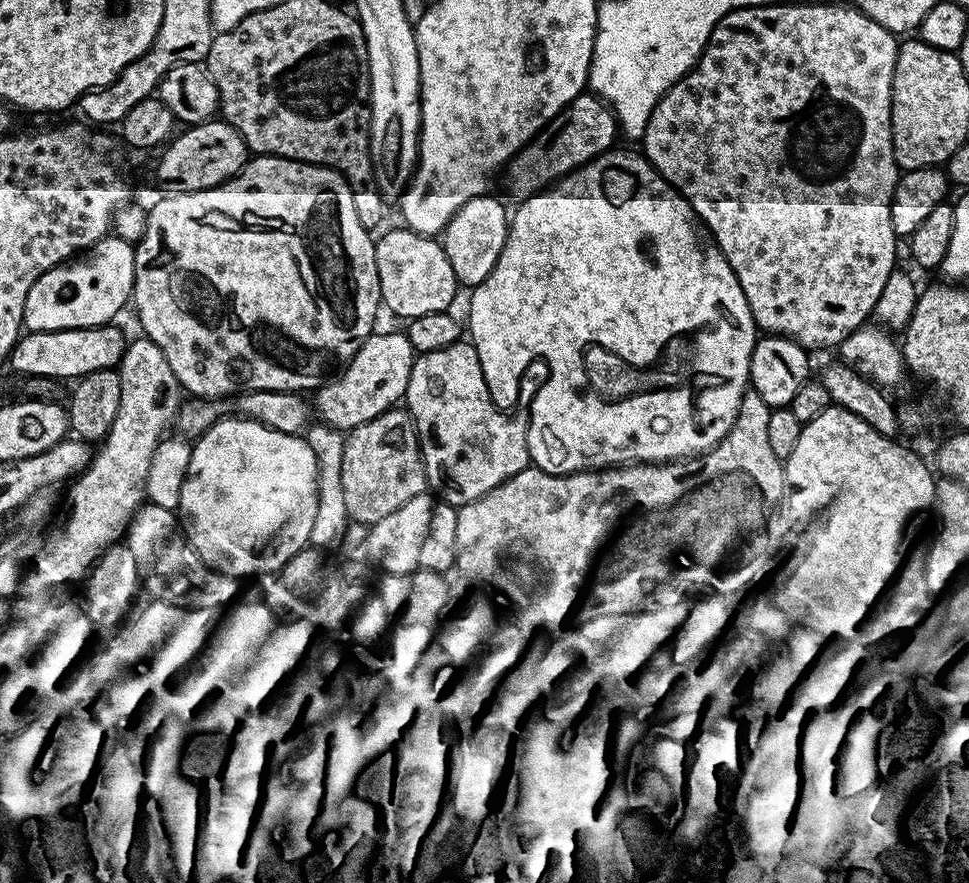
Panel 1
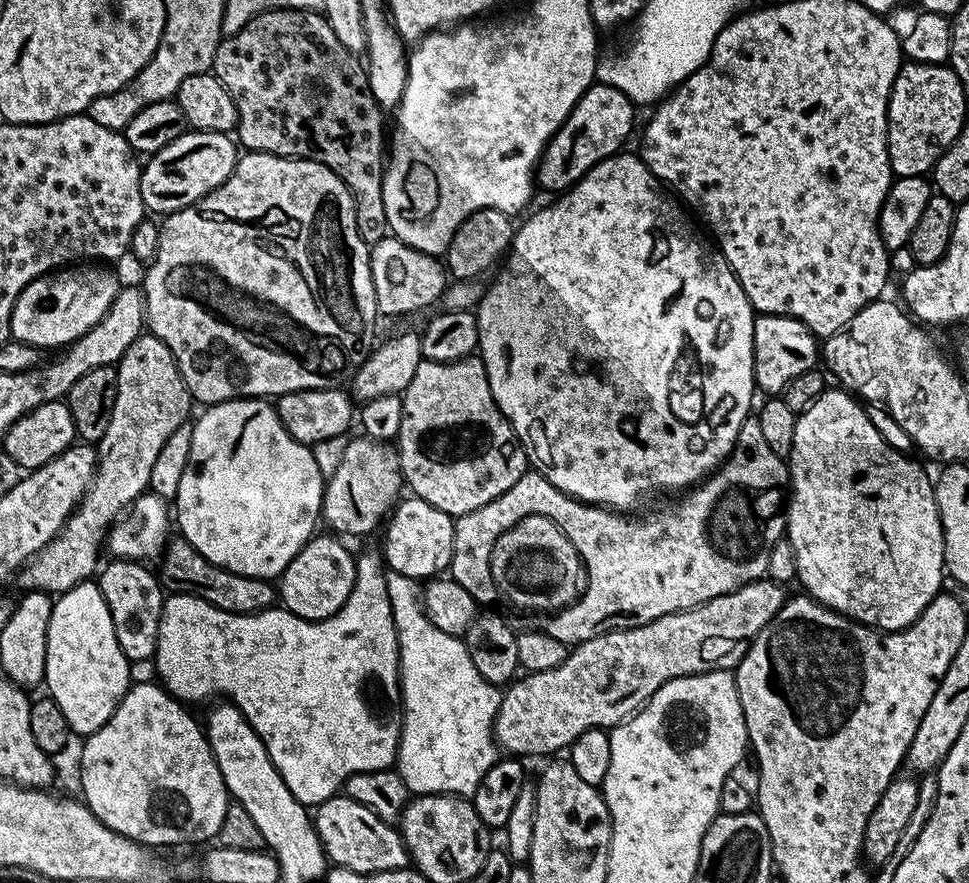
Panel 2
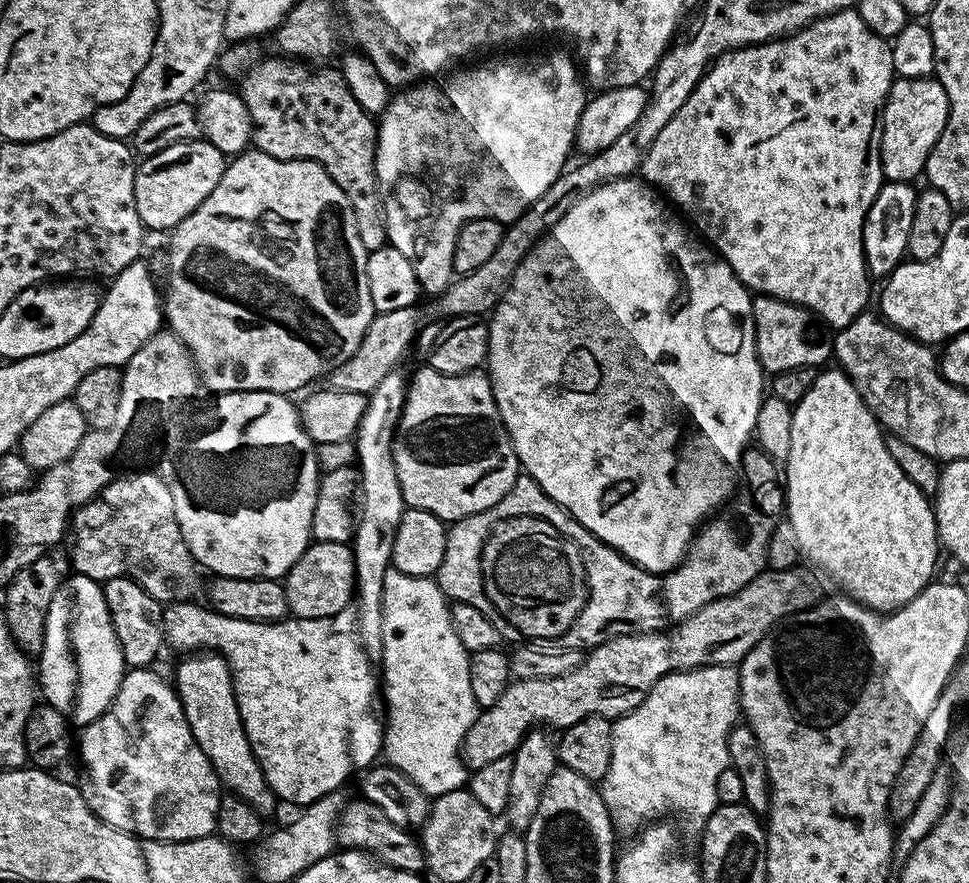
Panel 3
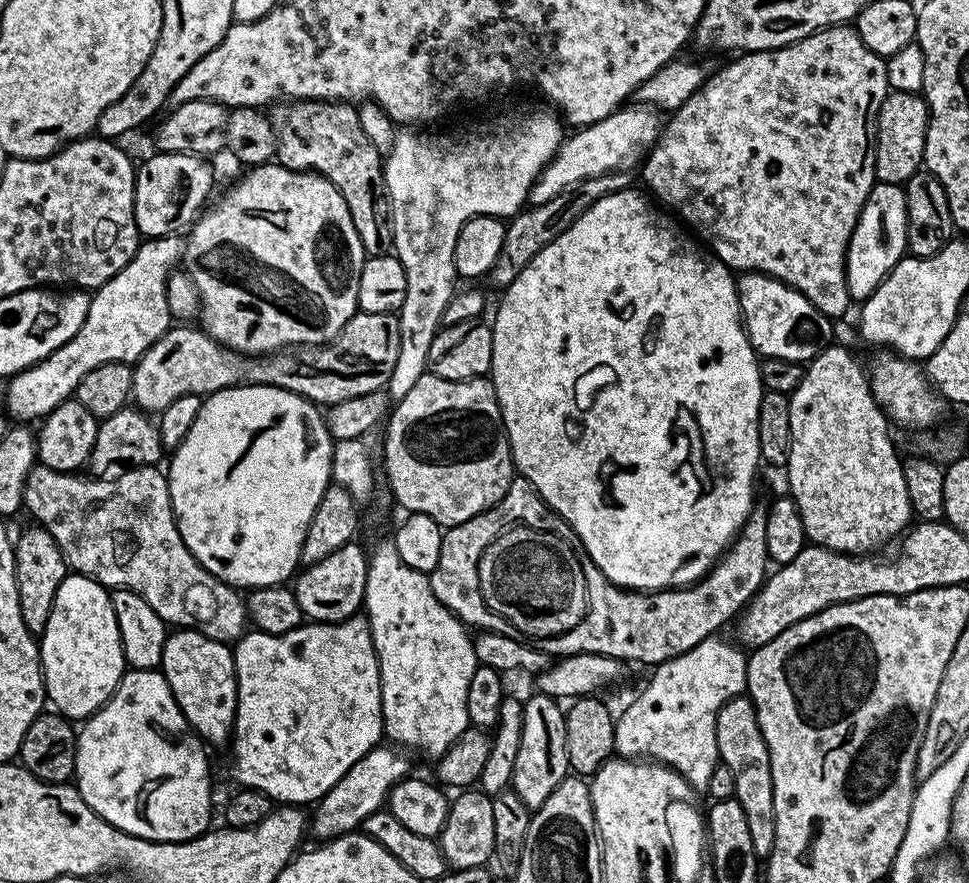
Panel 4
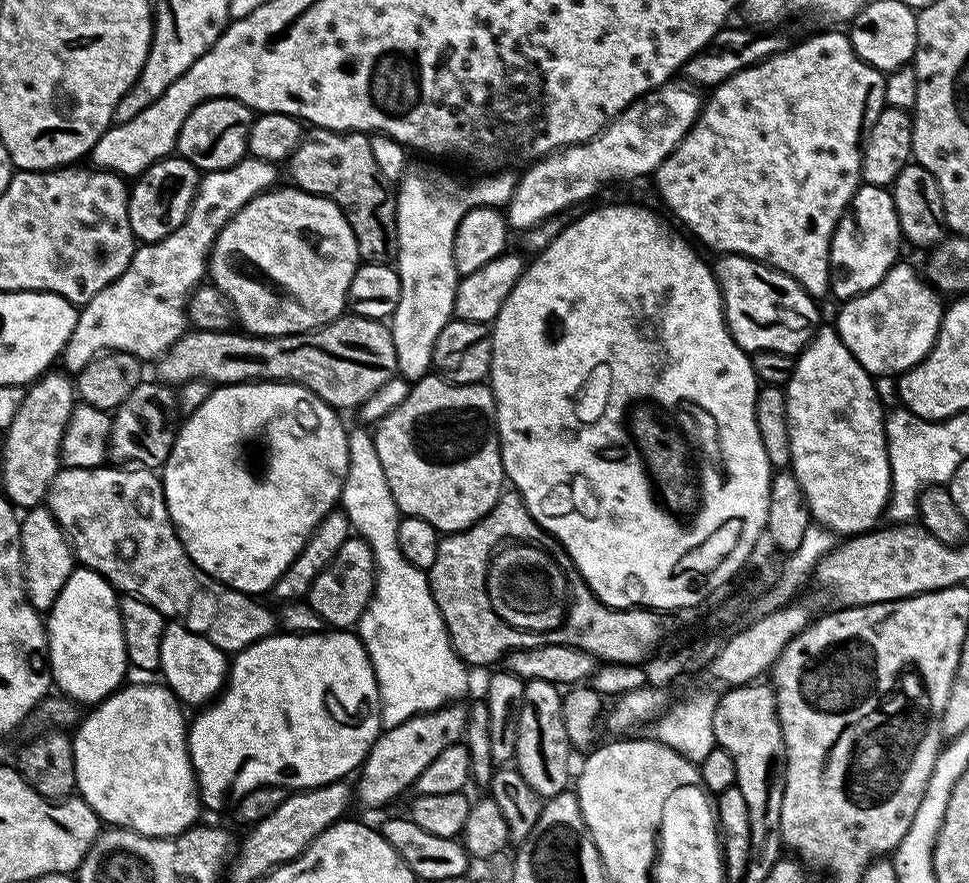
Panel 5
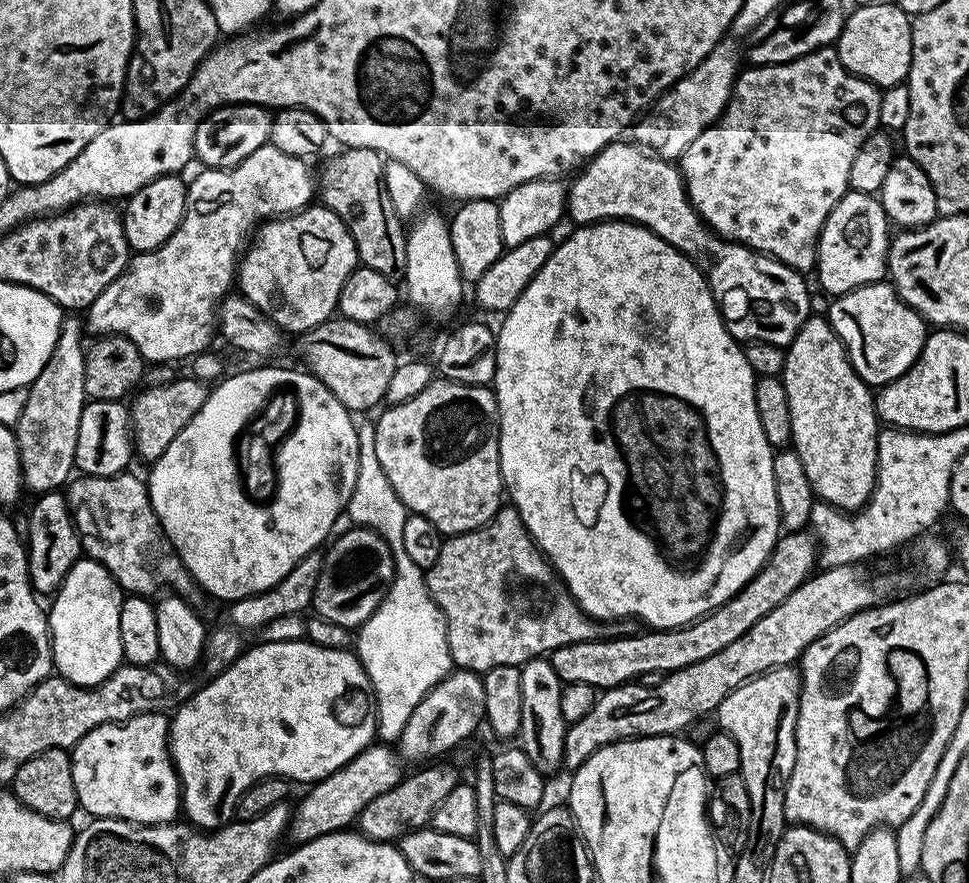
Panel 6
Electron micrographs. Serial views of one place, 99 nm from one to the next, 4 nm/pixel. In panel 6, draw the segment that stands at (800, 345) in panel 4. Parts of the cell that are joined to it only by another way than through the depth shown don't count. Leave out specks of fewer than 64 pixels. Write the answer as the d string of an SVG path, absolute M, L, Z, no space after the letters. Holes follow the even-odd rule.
M621 138L607 144L597 156L587 161L575 176L576 181L571 181L567 189L567 219L572 219L573 225L576 226L599 224L601 220L629 220L631 224L641 224L642 227L649 228L683 256L690 257L697 268L706 270L708 289L716 300L720 315L724 317L724 325L737 342L761 340L787 346L808 320L808 284L804 281L807 279L790 266L773 260L770 256L753 252L751 248L734 244L731 240L720 239L701 220L689 202L688 192L684 189L684 179L680 177L679 167L673 161L662 160L641 148L639 144Z

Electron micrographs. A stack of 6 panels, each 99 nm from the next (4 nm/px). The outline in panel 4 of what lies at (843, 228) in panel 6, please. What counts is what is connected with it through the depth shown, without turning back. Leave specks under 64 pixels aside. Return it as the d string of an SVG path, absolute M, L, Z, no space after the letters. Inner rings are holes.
M875 184L862 206L844 259L846 286L853 301L868 300L870 294L874 294L874 290L878 290L878 286L888 277L893 266L904 259L908 252L907 221L903 187L899 184Z

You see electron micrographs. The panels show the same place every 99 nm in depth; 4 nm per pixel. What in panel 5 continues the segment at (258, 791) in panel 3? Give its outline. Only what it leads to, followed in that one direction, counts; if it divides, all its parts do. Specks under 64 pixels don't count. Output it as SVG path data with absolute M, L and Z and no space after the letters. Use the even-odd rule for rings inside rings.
M168 622L162 634L162 658L158 669L163 683L175 694L181 705L204 706L219 697L230 671L229 657L204 636L191 632L182 622Z

